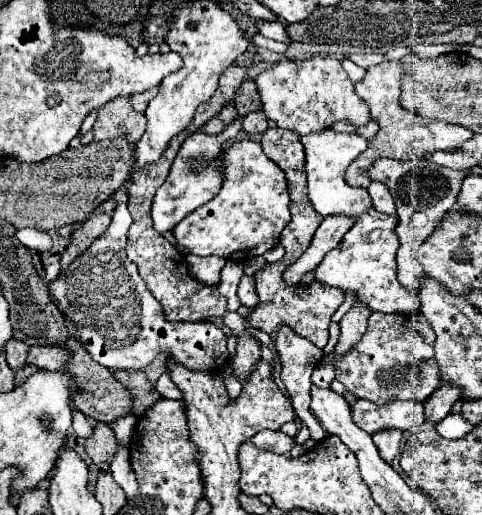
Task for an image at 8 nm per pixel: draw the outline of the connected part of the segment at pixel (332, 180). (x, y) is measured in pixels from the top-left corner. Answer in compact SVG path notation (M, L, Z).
M324 129L318 133L308 133L300 137L306 153L306 175L308 175L308 199L314 209L326 215L346 215L354 221L354 227L344 235L340 245L332 249L322 263L316 267L316 281L324 285L338 287L342 291L354 291L356 297L366 303L372 311L380 313L414 313L420 307L416 295L400 285L396 279L396 249L400 239L396 235L396 219L392 215L380 213L372 207L371 198L365 188L350 187L344 181L346 167L356 159L368 141L356 133L334 133Z

